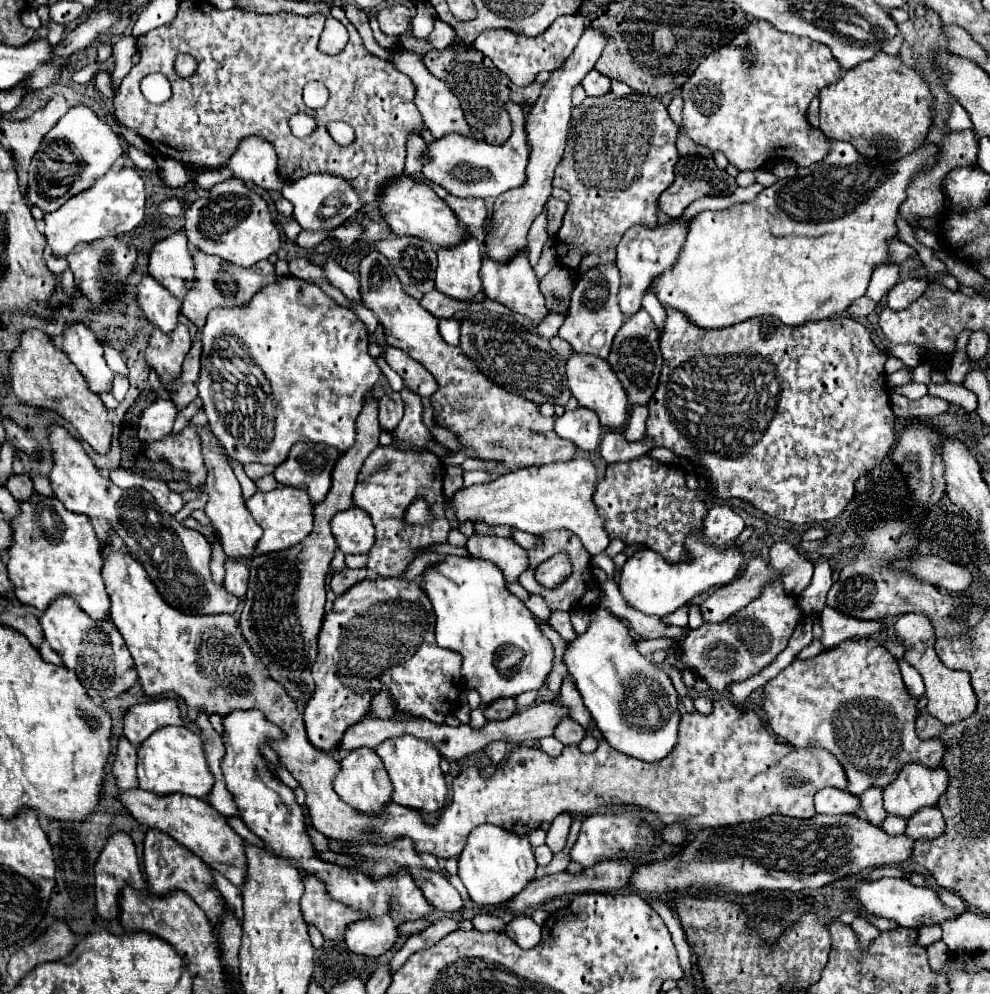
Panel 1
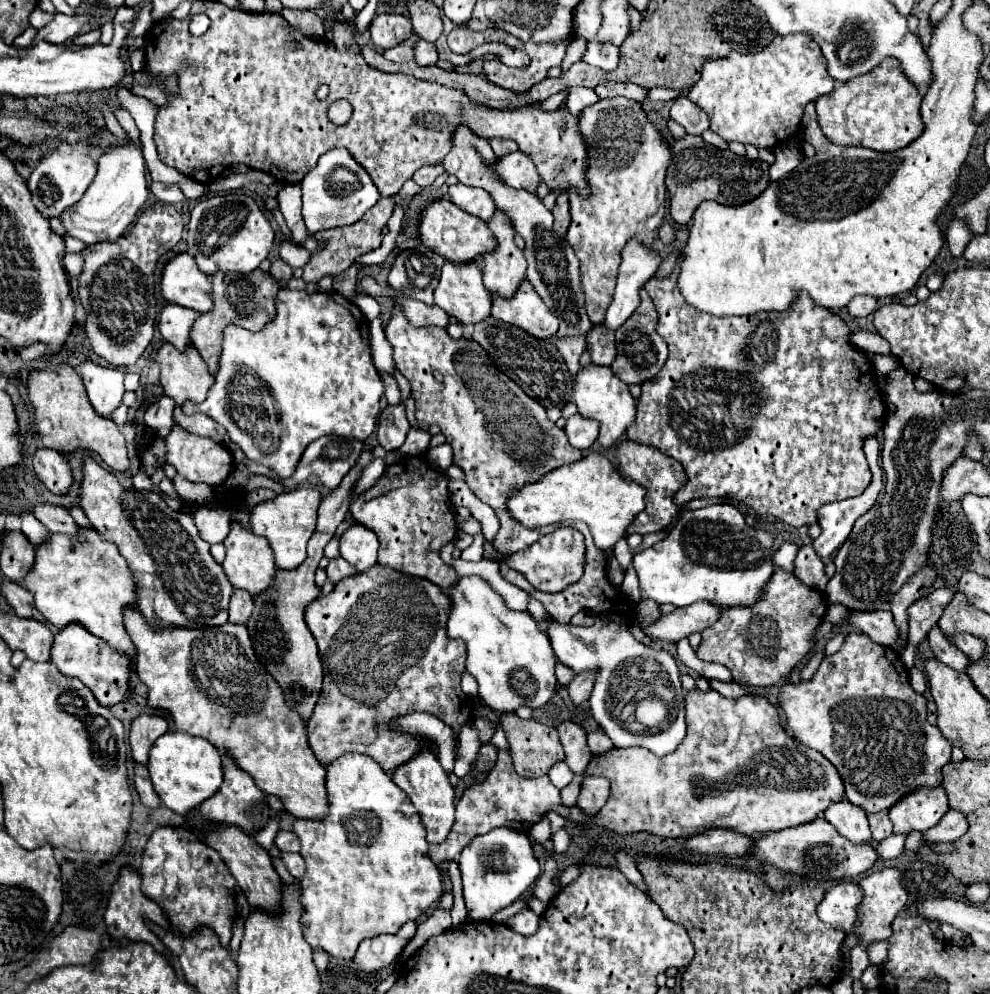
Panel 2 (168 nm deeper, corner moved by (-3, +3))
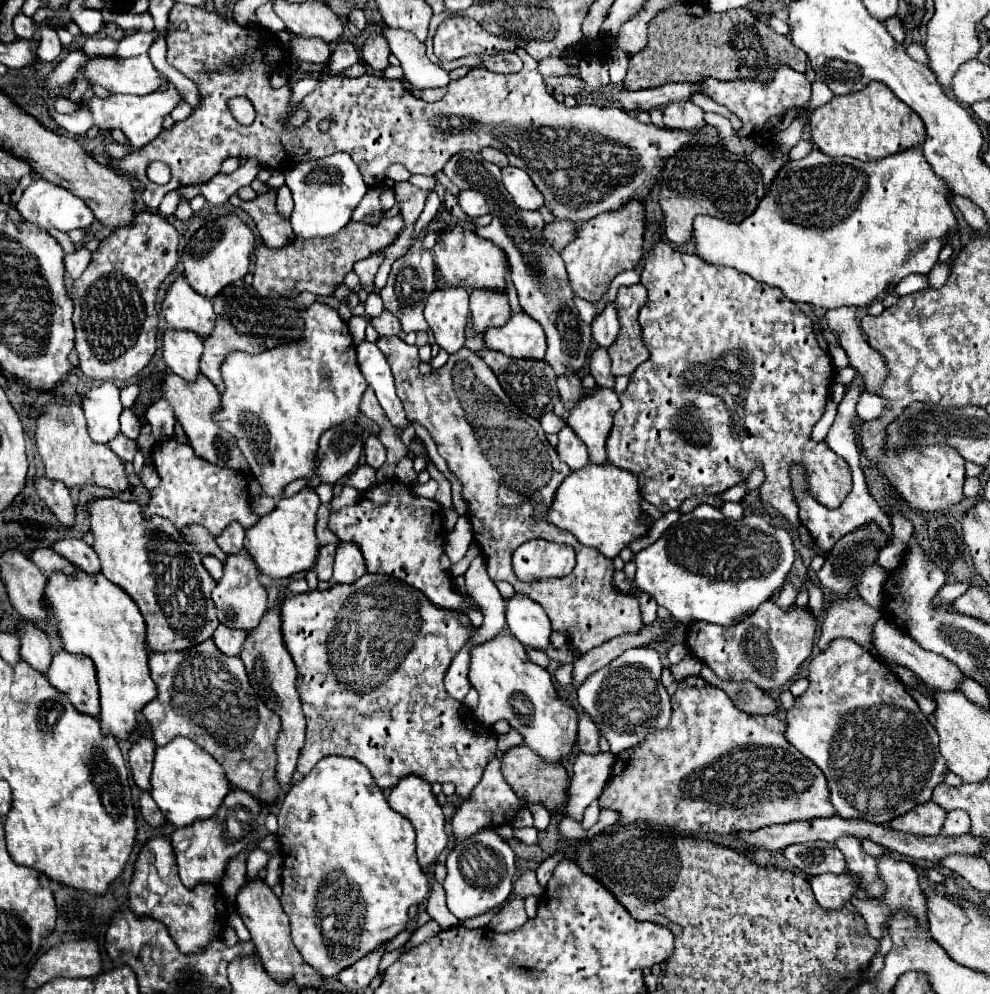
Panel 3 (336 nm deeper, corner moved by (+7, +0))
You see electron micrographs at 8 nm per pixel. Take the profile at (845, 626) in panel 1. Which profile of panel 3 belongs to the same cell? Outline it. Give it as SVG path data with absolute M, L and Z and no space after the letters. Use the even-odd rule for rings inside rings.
M884 617L874 627L874 647L878 649L878 653L882 653L884 659L910 667L934 691L960 691L960 683L964 679L964 673L952 661L948 661L942 655L924 651L918 643L910 641L910 637L906 637L896 625L890 625Z

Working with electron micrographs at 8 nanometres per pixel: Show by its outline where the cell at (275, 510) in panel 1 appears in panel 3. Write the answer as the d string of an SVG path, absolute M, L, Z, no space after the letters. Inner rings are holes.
M302 489L292 497L284 497L278 501L278 507L260 517L260 521L246 529L244 549L254 559L256 567L270 575L272 579L290 579L296 573L310 571L316 563L320 543L316 539L316 511L320 499L312 489Z

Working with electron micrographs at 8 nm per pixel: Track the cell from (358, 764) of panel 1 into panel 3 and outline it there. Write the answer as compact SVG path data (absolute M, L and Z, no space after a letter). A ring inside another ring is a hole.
M326 757L326 759L318 761L316 767L308 775L304 775L304 779L300 783L296 783L286 793L286 797L282 799L280 811L278 811L278 825L280 825L280 829L278 829L276 837L278 837L280 849L282 849L282 859L284 859L284 863L282 863L284 893L280 897L280 903L282 903L284 913L290 917L292 941L294 941L296 949L300 951L302 959L324 977L336 977L346 967L354 965L362 957L374 953L378 947L382 947L384 943L394 939L408 925L408 907L416 905L416 903L422 903L428 897L430 883L428 883L428 877L424 875L424 871L420 869L420 865L416 861L414 829L412 829L410 823L404 821L404 817L400 813L394 813L390 809L384 793L374 785L374 779L370 777L370 771L360 761L354 761L350 757Z

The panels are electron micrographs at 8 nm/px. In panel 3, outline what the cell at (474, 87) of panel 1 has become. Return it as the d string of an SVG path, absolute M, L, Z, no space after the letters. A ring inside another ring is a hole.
M488 147L488 149L482 149L480 155L482 155L486 161L490 161L490 163L494 163L494 165L498 165L498 167L508 167L508 159L506 159L506 155L504 155L502 151L498 151L498 149Z

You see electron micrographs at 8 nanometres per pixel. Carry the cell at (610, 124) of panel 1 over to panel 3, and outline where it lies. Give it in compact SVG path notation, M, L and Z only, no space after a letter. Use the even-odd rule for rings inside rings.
M630 201L618 213L604 213L578 225L576 239L568 243L560 253L568 271L572 291L584 301L590 303L600 301L618 273L636 269L638 263L642 261L644 227L646 227L644 205L640 201L638 203Z

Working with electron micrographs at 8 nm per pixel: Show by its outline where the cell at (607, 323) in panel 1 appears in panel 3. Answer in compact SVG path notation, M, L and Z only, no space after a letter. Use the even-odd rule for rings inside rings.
M598 347L590 355L588 367L590 367L590 375L596 379L596 385L598 387L614 389L614 375L612 375L612 369L610 369L610 357L608 357L608 351L606 349Z

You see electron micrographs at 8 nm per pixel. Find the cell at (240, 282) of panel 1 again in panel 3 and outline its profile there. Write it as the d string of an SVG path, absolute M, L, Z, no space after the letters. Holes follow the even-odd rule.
M236 281L234 285L228 285L218 297L214 297L214 313L216 313L216 327L214 327L214 333L204 339L204 355L200 361L200 371L218 387L220 393L224 393L226 389L220 373L220 365L228 353L244 351L244 353L256 355L278 345L302 341L304 337L302 335L304 319L298 315L296 309L290 309L274 303L272 299L260 297L252 289L252 285L246 285L244 281Z

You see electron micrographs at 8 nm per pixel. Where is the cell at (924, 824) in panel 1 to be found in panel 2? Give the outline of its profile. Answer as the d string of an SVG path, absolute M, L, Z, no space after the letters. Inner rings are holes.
M948 810L944 814L944 818L922 832L922 836L928 840L928 842L954 842L958 840L964 832L968 830L968 822L964 818L964 814L956 812L956 810Z

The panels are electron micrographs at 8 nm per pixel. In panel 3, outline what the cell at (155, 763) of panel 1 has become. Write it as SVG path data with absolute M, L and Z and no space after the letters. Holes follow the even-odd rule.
M176 737L168 745L156 747L150 781L152 781L152 799L158 803L164 817L174 827L186 827L198 819L214 817L224 797L232 789L222 765L210 753L206 753L202 747L198 747L194 741L186 737L184 739Z

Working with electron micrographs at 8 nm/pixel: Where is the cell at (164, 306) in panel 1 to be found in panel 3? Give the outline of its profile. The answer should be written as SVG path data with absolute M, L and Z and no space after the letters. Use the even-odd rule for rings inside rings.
M168 329L162 335L162 349L166 365L182 379L196 381L200 373L200 357L204 353L204 343L196 333L178 333Z

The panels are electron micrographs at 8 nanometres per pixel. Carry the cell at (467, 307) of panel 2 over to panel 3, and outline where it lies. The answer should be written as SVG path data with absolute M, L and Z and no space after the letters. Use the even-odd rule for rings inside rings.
M446 287L436 289L426 299L424 317L436 337L440 349L448 355L464 347L464 329L468 319L468 289Z

